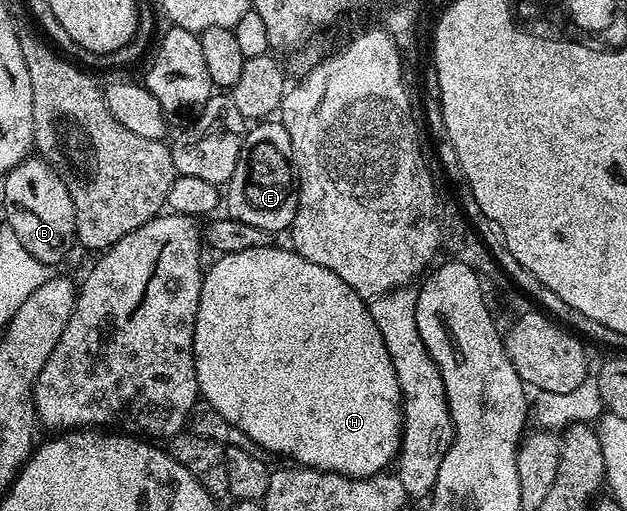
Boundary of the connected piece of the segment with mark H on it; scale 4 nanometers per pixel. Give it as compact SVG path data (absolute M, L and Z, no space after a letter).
M287 246L255 247L242 249L242 253L220 255L214 265L203 272L200 281L200 300L198 301L198 317L194 325L194 369L196 380L200 386L203 402L214 405L230 425L242 429L250 441L254 441L265 452L273 451L276 455L285 455L285 460L302 467L317 467L320 471L333 471L339 475L348 475L351 479L370 479L385 470L388 462L397 458L400 449L400 432L402 430L402 408L400 406L400 386L394 373L394 365L390 361L390 353L386 353L386 345L382 341L382 333L378 333L378 325L374 325L374 317L368 312L368 303L338 273L330 273L330 269L322 269L322 265L314 265L314 261L306 261L297 251Z

